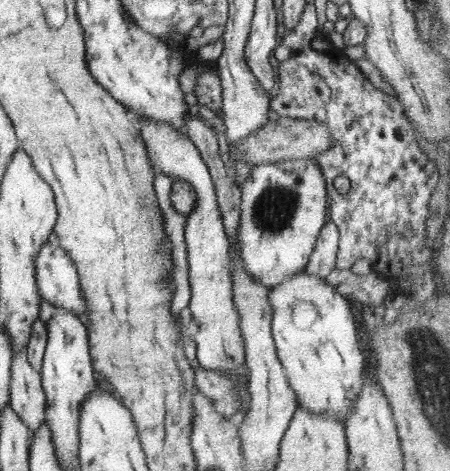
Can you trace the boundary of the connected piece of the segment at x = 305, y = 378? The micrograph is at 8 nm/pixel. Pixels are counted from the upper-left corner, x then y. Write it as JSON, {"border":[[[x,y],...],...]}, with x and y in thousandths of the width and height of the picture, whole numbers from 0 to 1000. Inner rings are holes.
{"border":[[[678,577],[642,588],[638,597],[618,603],[596,618],[602,645],[602,707],[613,737],[616,758],[622,762],[638,798],[642,822],[660,839],[662,860],[696,873],[700,881],[731,877],[744,894],[767,898],[776,885],[776,868],[784,868],[784,851],[807,817],[807,747],[798,743],[793,694],[780,662],[778,637],[749,622],[749,614],[727,601],[722,590],[704,590]]]}

